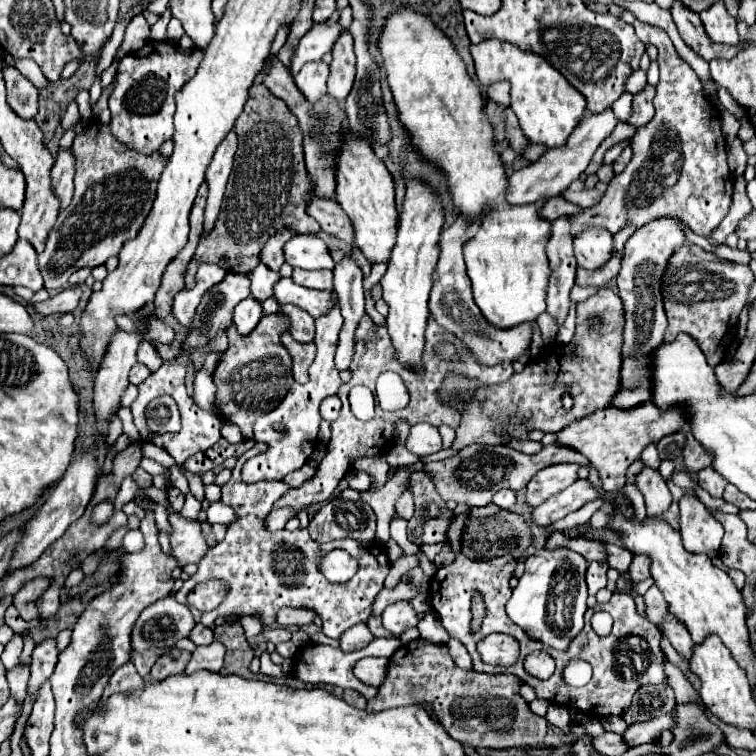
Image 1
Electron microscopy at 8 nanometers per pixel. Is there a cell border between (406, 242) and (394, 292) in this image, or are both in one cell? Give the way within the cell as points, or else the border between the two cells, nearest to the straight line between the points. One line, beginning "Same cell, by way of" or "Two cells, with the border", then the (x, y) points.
Same cell, by way of (402, 267)

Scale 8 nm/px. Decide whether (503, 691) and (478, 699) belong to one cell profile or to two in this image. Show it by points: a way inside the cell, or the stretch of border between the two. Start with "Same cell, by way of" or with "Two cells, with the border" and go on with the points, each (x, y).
Same cell, by way of (491, 691)

